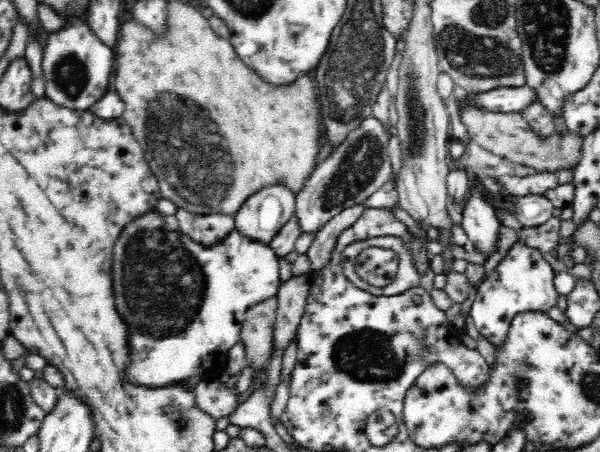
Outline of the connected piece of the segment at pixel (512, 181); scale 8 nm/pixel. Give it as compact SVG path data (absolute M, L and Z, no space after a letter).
M540 172L526 177L516 175L504 175L496 180L506 187L506 191L519 197L531 194L543 196L548 190L555 189L560 185L555 172Z

